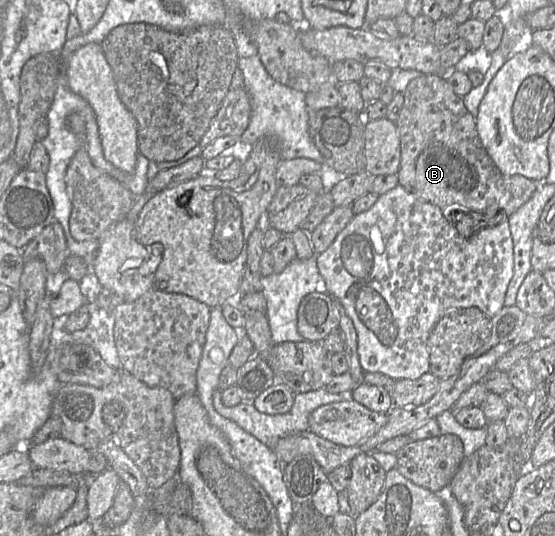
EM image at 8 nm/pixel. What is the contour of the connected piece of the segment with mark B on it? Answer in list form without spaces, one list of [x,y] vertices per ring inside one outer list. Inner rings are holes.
[[[421,74],[409,82],[404,103],[395,121],[400,139],[399,184],[409,193],[446,211],[449,217],[460,212],[501,211],[505,219],[525,204],[538,184],[522,175],[503,175],[479,137],[476,121],[443,75]]]

